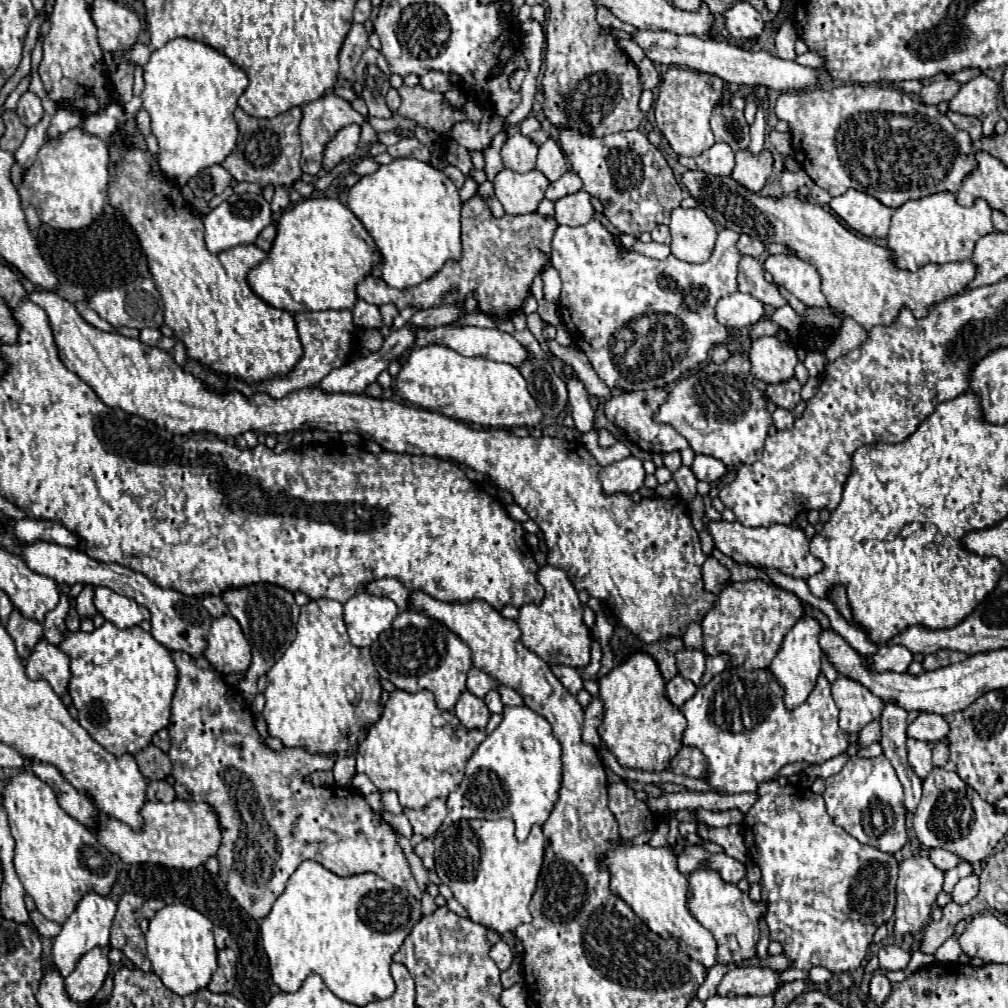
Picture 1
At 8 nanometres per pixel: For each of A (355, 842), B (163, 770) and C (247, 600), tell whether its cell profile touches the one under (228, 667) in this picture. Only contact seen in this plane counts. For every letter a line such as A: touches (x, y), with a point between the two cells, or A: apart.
A: touches (216, 671)
B: apart
C: touches (242, 631)

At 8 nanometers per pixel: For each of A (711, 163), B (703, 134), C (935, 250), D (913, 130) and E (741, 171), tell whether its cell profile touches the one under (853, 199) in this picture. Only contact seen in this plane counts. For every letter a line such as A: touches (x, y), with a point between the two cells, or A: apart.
A: apart
B: apart
C: touches (889, 224)
D: touches (866, 194)
E: apart

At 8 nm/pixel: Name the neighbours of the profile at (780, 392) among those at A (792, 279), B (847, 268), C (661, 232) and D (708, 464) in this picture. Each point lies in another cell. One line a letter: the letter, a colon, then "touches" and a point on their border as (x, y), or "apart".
A: apart
B: apart
C: apart
D: apart

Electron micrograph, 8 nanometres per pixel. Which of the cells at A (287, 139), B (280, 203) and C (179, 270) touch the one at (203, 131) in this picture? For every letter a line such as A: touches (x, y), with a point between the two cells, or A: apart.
A: touches (237, 136)
B: apart
C: touches (170, 180)

